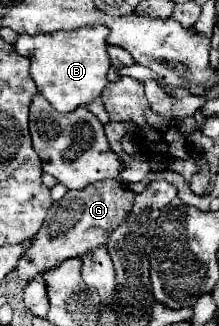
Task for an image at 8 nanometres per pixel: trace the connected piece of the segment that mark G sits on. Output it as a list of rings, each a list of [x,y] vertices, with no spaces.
[[[104,180],[94,182],[92,186],[86,186],[84,190],[68,190],[62,200],[54,202],[46,214],[46,220],[38,234],[32,238],[30,248],[24,252],[24,258],[20,258],[16,270],[22,280],[32,280],[38,272],[46,272],[50,268],[56,268],[60,262],[82,256],[84,252],[90,252],[94,248],[106,246],[108,234],[128,218],[134,202],[134,192],[118,184],[116,180]]]

